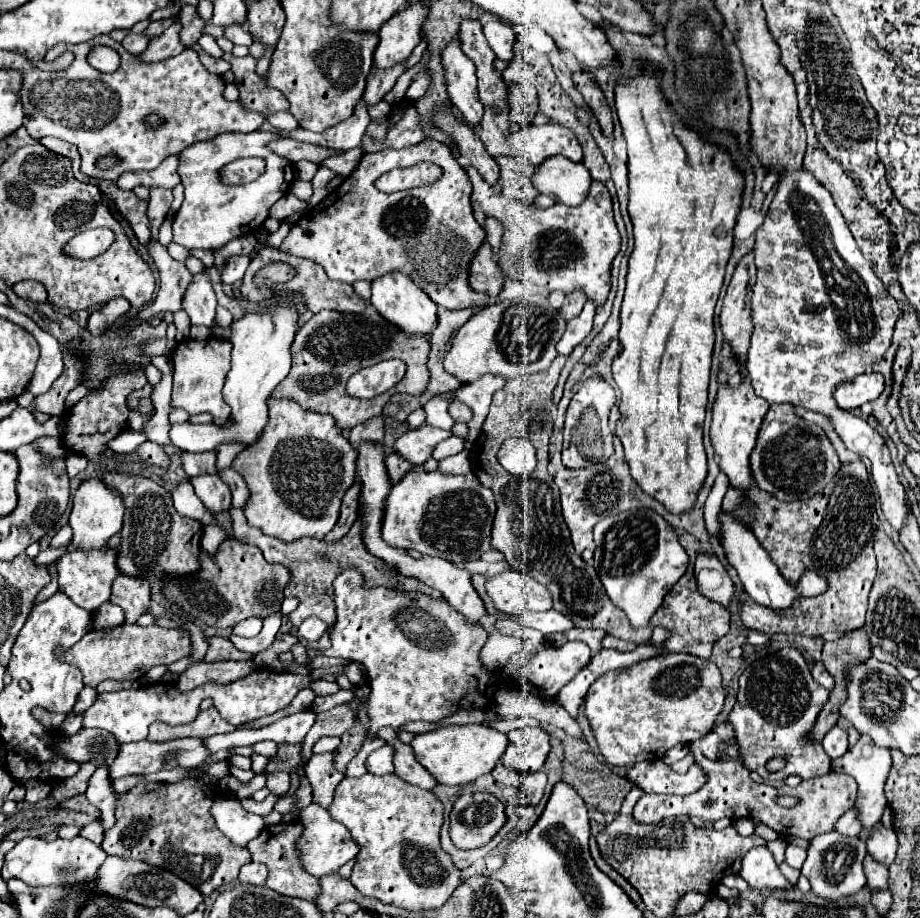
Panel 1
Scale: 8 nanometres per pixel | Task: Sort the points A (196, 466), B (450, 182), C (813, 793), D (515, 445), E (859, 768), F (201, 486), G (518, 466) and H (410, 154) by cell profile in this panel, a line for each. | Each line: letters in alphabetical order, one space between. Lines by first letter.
A
B H
C
D G
E
F

